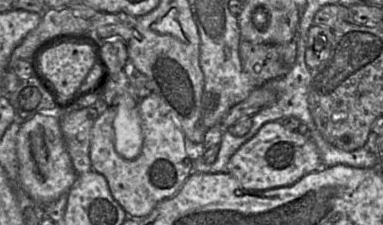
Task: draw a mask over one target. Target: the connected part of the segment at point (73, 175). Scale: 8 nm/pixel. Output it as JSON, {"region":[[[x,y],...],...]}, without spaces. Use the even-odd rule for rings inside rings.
{"region":[[[36,113],[22,122],[17,133],[19,177],[26,193],[41,203],[51,203],[68,193],[78,177],[67,151],[57,114]]]}

